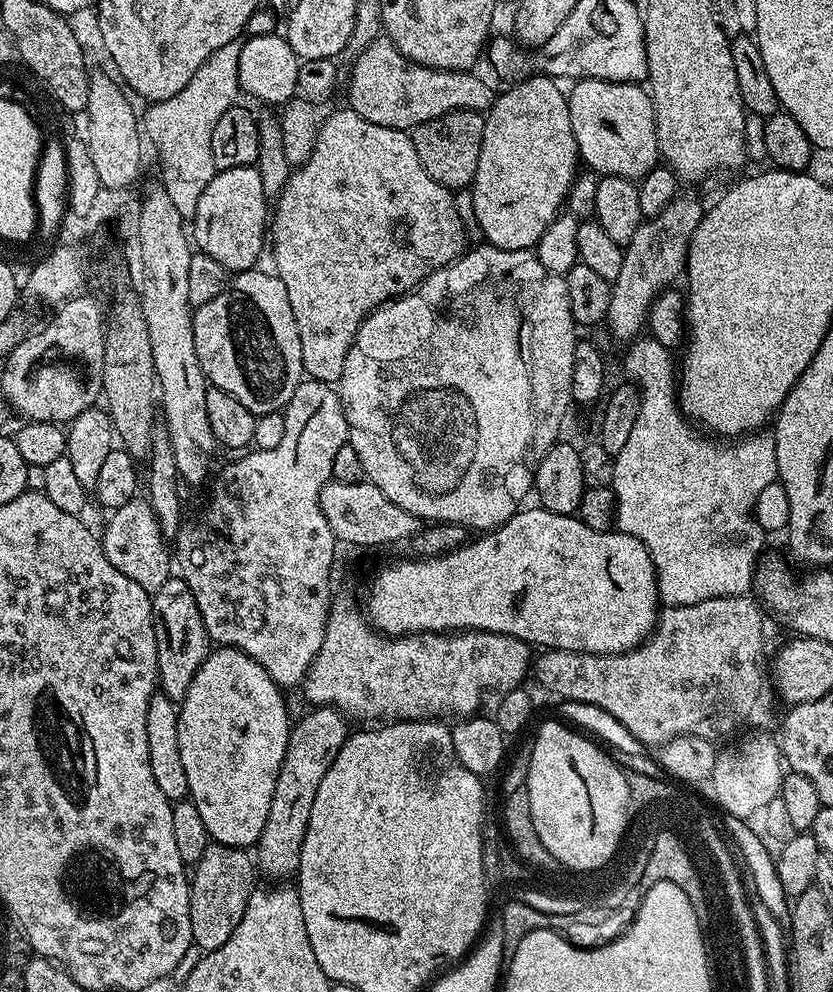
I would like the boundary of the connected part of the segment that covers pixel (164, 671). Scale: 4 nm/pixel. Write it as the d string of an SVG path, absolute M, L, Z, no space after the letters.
M169 578L158 586L156 592L151 593L152 614L156 617L156 675L158 677L158 688L171 700L183 702L190 690L190 682L194 682L194 674L198 674L198 666L208 657L210 641L206 622L202 622L202 614L198 610L198 602L194 602L194 594L190 594L190 586L179 578Z

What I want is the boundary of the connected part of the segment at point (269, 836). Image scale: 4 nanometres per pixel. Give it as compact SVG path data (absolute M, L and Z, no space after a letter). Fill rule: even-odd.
M323 706L308 711L312 712L291 725L278 782L274 782L274 798L270 798L270 814L266 814L266 826L262 826L262 834L254 848L254 860L259 871L264 871L272 882L284 882L287 876L297 875L302 842L306 838L306 826L310 822L314 797L318 795L318 785L322 778L326 778L326 770L330 770L350 735L349 721L344 713Z

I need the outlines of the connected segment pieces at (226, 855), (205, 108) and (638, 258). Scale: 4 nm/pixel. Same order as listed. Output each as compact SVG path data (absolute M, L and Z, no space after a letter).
M209 843L206 854L194 866L188 889L192 943L197 949L212 952L234 934L238 922L242 922L242 914L246 914L250 894L257 883L255 875L253 857L245 849Z
M235 43L214 50L214 54L198 66L198 74L194 74L194 78L174 94L174 98L149 103L148 113L142 116L143 135L152 139L160 155L160 172L164 175L162 186L166 194L170 194L170 202L174 202L178 214L185 218L194 215L202 190L210 186L218 171L214 166L214 154L210 151L210 138L214 138L218 118L234 107L236 95L240 96L242 92L239 84L240 47Z
M678 194L658 215L647 217L638 226L634 238L623 245L622 270L618 270L618 278L611 281L610 310L606 321L606 328L616 332L618 339L628 342L645 331L648 307L661 292L673 287L679 272L681 275L685 271L688 243L705 211L705 205L700 205L698 197Z

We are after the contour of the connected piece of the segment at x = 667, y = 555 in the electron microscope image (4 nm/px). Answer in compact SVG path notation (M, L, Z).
M651 338L637 339L635 342L629 343L627 348L628 353L624 356L624 368L628 372L636 372L637 378L640 379L638 381L640 409L638 410L638 419L634 422L626 446L622 446L622 450L614 458L614 478L610 487L616 496L615 527L619 531L638 538L642 542L642 546L646 546L646 550L656 567L656 585L660 591L661 605L670 608L674 606L694 606L698 602L706 602L710 598L730 598L731 596L749 595L754 588L756 565L762 559L762 553L765 551L765 549L763 550L764 540L766 540L766 534L758 526L752 511L754 510L754 501L758 499L759 492L766 486L777 483L778 480L776 475L778 470L776 437L771 431L757 430L745 435L743 438L733 439L731 442L725 442L720 438L709 438L703 431L697 430L689 423L678 403L678 368L674 360L672 364L673 353L669 349L663 348L657 340Z

